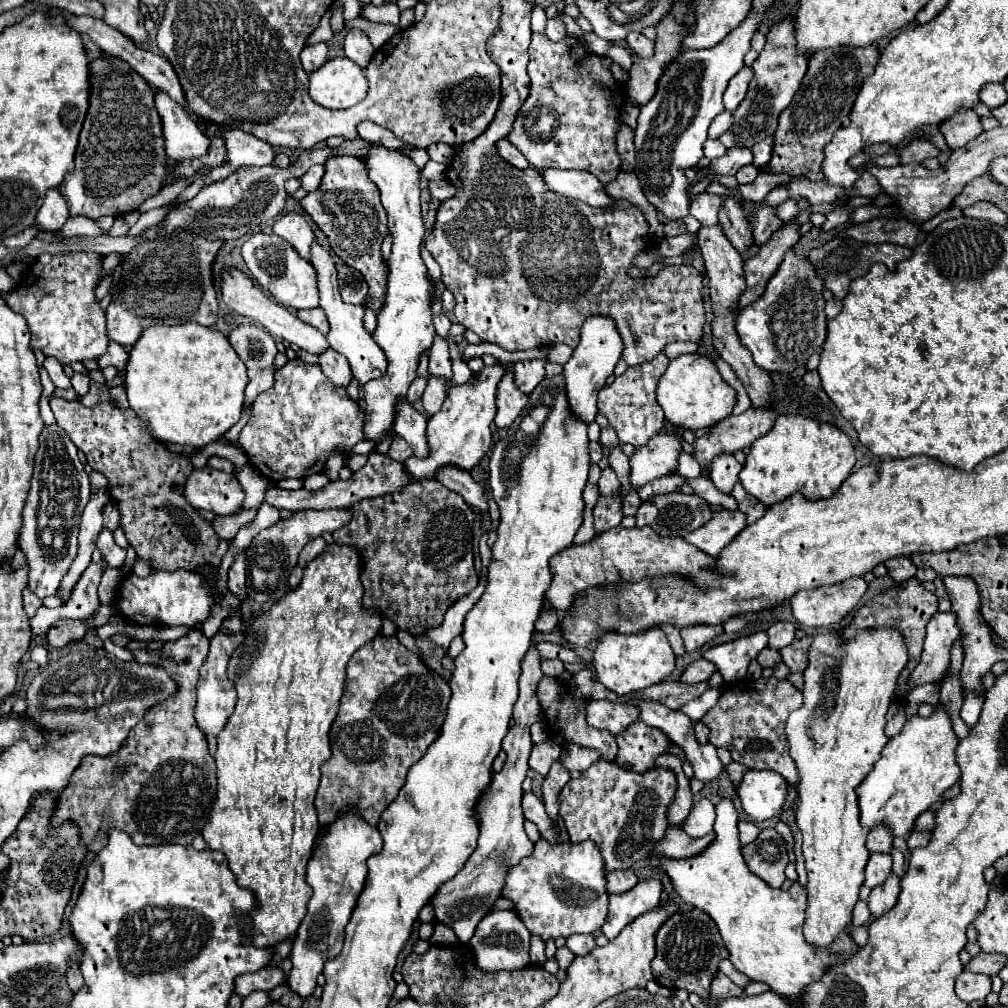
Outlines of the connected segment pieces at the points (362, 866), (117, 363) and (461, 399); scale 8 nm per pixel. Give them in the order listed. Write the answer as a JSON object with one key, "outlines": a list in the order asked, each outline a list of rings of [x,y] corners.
{"outlines":[[[[342,815],[338,823],[330,823],[330,827],[320,831],[320,843],[308,859],[306,875],[314,895],[290,951],[292,971],[288,975],[288,985],[300,997],[306,999],[312,995],[316,977],[322,973],[326,959],[334,959],[334,955],[342,951],[342,931],[346,927],[346,919],[350,919],[350,911],[354,911],[354,903],[358,901],[362,883],[366,881],[366,859],[378,851],[382,851],[380,831],[364,819],[358,819],[358,815]]],[[[112,341],[112,343],[108,345],[106,355],[104,355],[102,359],[98,359],[98,365],[100,365],[100,369],[112,365],[112,367],[118,369],[118,375],[122,377],[122,375],[124,375],[124,365],[126,365],[126,361],[128,361],[128,353],[124,351],[124,347]]],[[[500,363],[492,367],[482,367],[478,373],[478,381],[474,385],[466,383],[462,387],[454,385],[442,405],[442,411],[432,415],[428,419],[428,443],[430,443],[430,455],[426,459],[410,457],[404,461],[406,473],[410,473],[412,481],[422,481],[422,479],[434,479],[438,467],[454,465],[462,467],[464,471],[470,471],[474,465],[480,463],[480,459],[492,449],[492,431],[490,423],[494,421],[496,415],[496,387],[502,379],[502,367]]]]}

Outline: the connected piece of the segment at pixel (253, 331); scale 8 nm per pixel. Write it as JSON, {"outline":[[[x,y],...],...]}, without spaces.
{"outline":[[[238,325],[230,331],[234,351],[244,361],[249,378],[245,389],[245,406],[251,409],[254,397],[274,385],[272,361],[278,353],[272,335],[262,327]]]}

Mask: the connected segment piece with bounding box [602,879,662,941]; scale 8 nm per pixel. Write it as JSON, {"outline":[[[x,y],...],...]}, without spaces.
{"outline":[[[656,879],[640,881],[632,891],[626,891],[622,895],[610,895],[608,917],[606,923],[602,925],[602,935],[606,935],[612,941],[636,917],[658,907],[660,895],[662,885]]]}

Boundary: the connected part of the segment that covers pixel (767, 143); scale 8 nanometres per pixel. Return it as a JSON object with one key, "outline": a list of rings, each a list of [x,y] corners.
{"outline":[[[772,137],[756,143],[756,145],[752,147],[752,155],[754,155],[754,165],[756,165],[756,167],[766,165],[766,163],[770,161],[770,157],[772,157]]]}

